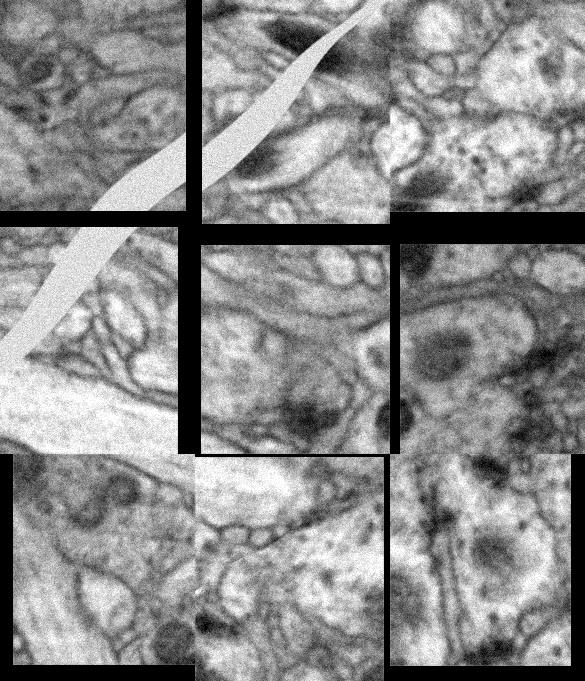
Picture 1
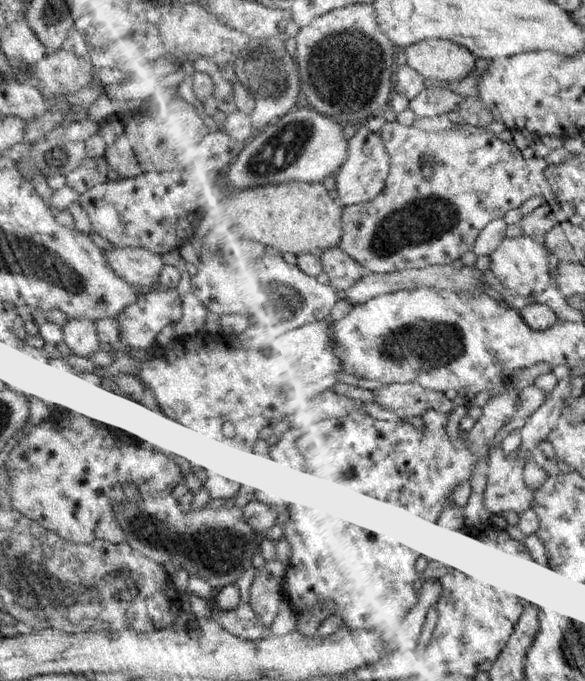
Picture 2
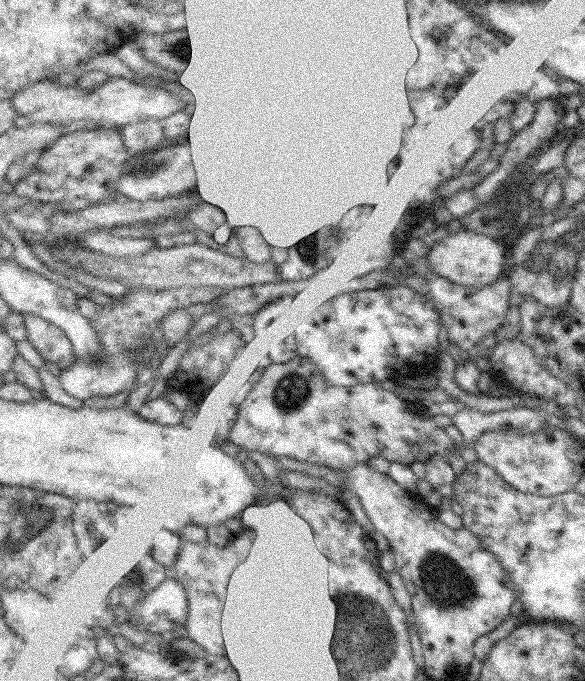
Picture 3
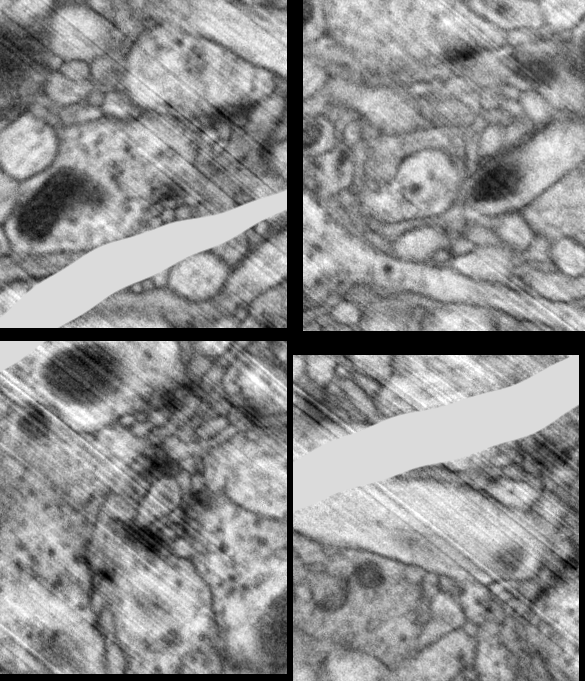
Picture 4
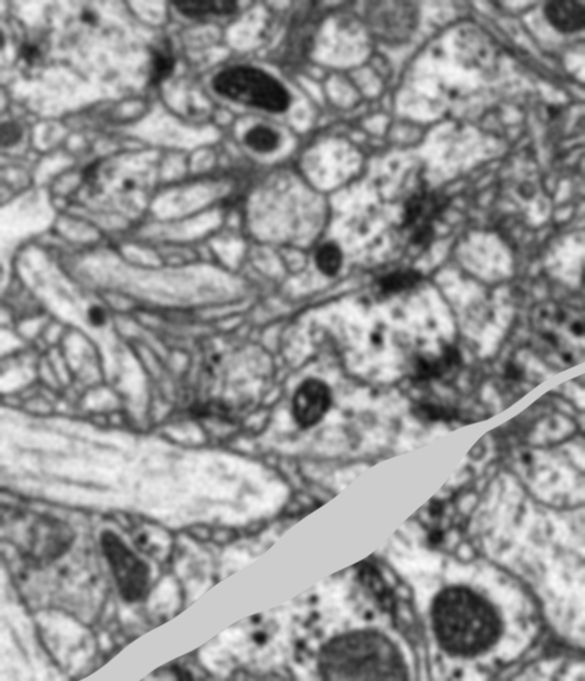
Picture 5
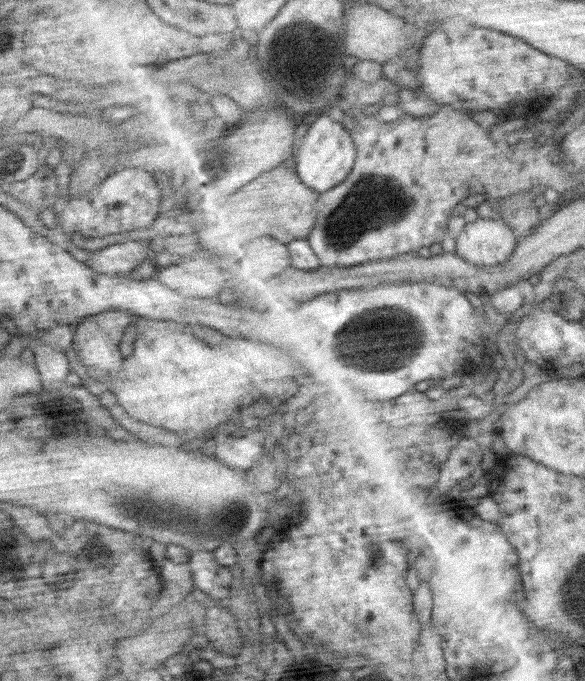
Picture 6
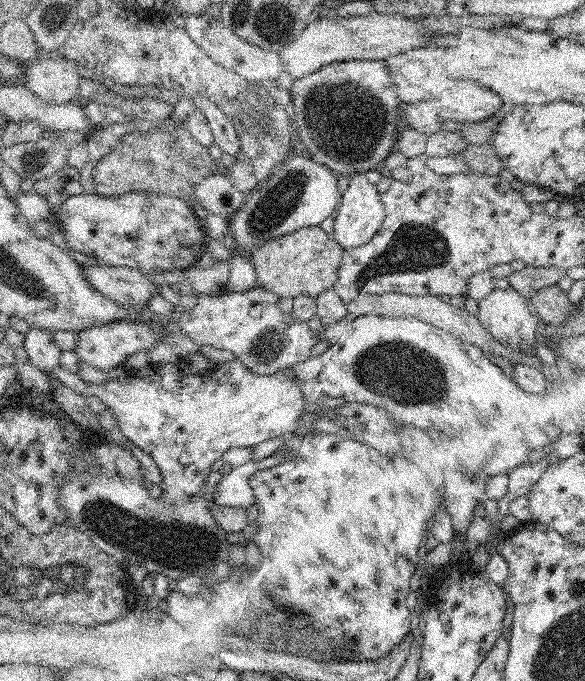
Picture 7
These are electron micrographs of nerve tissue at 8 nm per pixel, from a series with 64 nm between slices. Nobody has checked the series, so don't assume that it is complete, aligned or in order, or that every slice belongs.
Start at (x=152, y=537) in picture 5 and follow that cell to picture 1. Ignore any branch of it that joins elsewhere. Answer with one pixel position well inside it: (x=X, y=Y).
(x=201, y=539)

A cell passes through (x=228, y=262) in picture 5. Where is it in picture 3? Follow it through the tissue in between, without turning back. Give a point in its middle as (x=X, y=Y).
(x=211, y=219)

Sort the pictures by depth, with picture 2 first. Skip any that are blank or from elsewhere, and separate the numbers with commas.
2, 7, 6, 4, 1, 3, 5

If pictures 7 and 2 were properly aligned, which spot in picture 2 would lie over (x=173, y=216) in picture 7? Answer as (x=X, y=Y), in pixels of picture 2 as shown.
(x=176, y=188)

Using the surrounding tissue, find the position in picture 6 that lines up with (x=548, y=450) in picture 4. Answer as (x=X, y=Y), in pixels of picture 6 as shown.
(x=264, y=404)

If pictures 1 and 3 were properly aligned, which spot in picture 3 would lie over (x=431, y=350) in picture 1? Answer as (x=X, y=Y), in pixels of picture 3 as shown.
(x=330, y=334)

